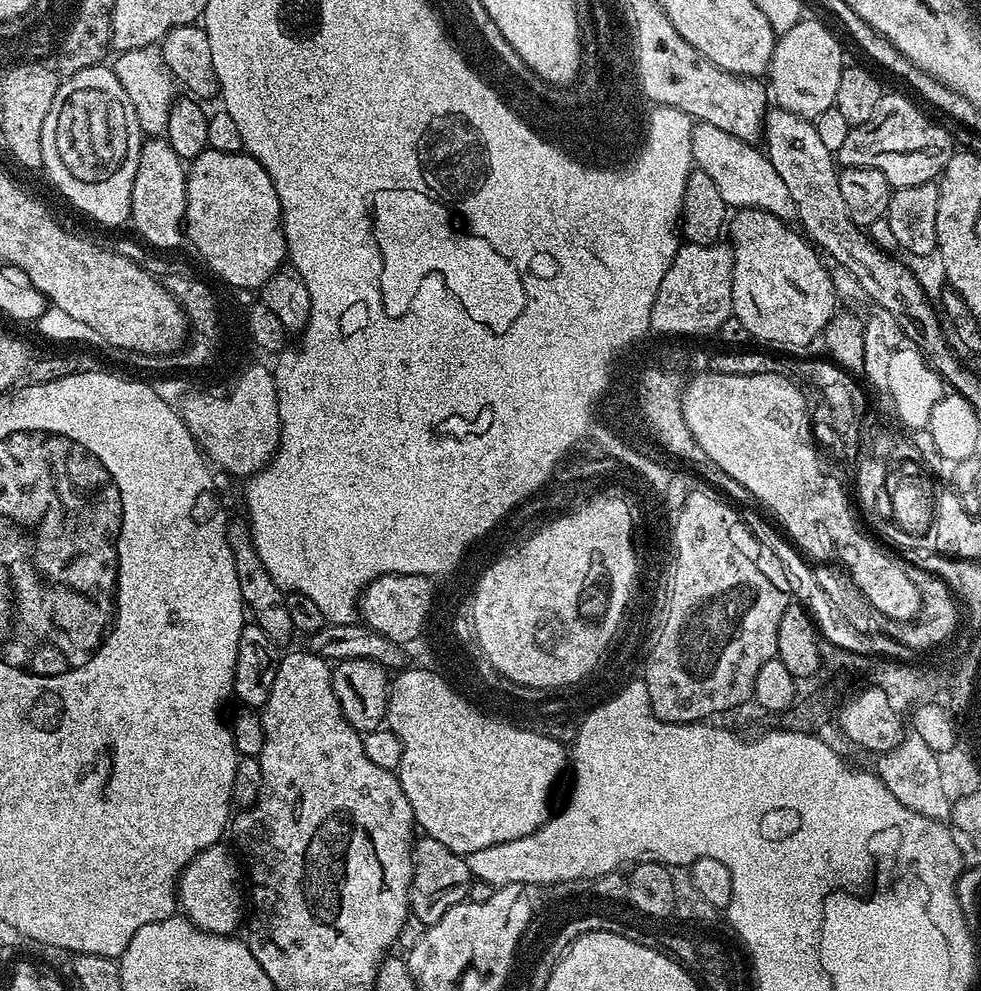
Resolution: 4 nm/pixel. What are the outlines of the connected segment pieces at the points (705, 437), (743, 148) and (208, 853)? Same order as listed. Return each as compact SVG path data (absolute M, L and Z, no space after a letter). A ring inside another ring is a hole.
M705 370L701 376L693 375L681 398L682 414L690 434L706 450L712 461L740 482L758 498L765 509L776 515L775 523L786 533L787 539L805 557L816 552L816 562L835 562L843 568L862 590L874 607L886 618L912 620L920 608L918 586L906 576L901 561L887 556L866 533L860 529L853 501L844 488L824 469L825 461L813 455L818 447L810 423L810 404L804 401L801 385L795 380L774 373L724 374Z
M696 122L692 125L692 158L699 171L710 174L729 209L757 208L785 222L797 219L789 187L759 147L734 138L734 134L726 134L726 130L718 130L718 126Z
M221 842L218 844L212 844L206 850L202 850L201 852L197 852L196 856L190 861L185 867L183 872L180 873L180 878L178 881L178 904L179 907L182 909L183 915L187 916L189 920L192 921L196 927L201 928L204 932L213 932L214 934L218 934L219 936L231 936L237 930L236 927L241 927L242 924L242 916L240 920L240 892L236 889L236 864L238 868L238 860L237 857L234 855L233 849L231 847L227 848L227 843Z

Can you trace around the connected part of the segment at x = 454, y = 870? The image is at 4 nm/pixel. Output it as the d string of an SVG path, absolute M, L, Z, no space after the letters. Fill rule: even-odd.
M421 835L412 845L412 885L408 891L408 906L413 917L427 926L438 922L446 910L465 903L473 879L465 857L442 846L434 838Z

